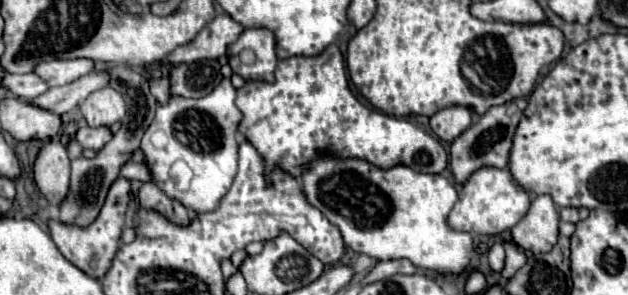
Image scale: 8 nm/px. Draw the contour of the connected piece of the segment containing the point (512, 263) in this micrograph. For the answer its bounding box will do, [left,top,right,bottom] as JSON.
[502,240,526,278]

